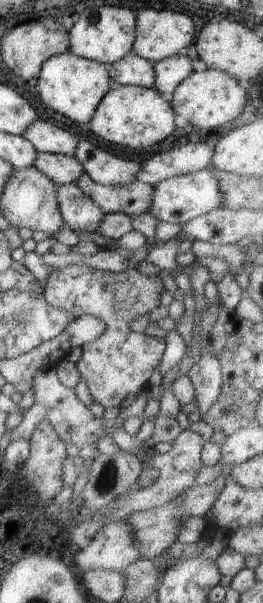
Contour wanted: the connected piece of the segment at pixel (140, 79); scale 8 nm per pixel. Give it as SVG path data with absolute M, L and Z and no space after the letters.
M132 50L123 58L108 64L108 71L114 85L135 85L154 88L154 63L141 58Z

